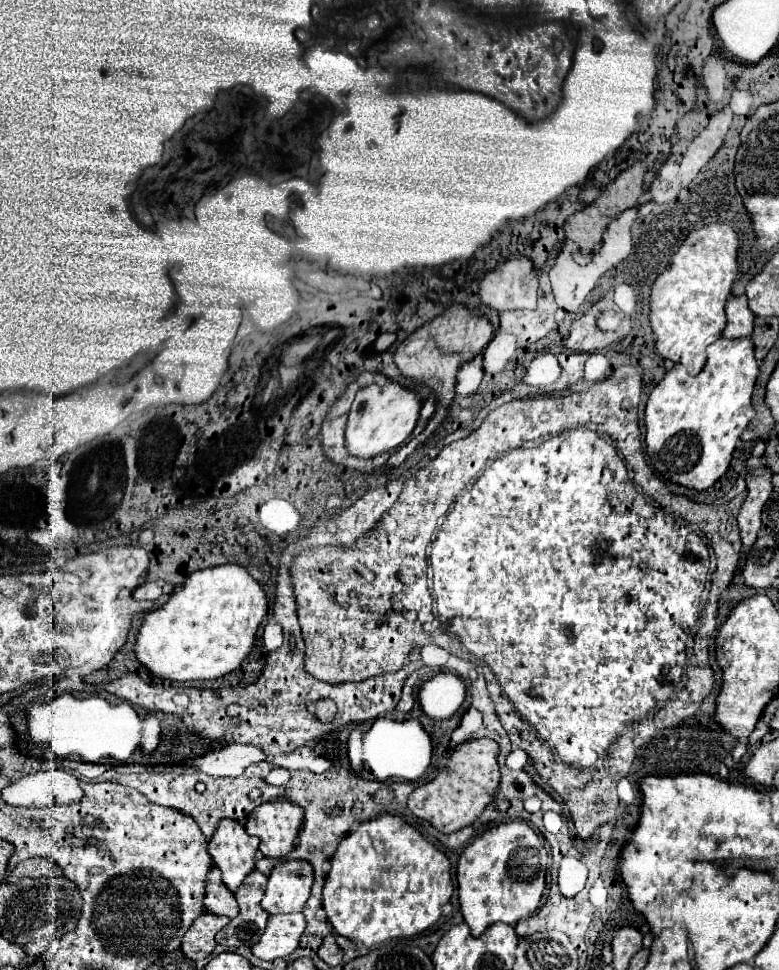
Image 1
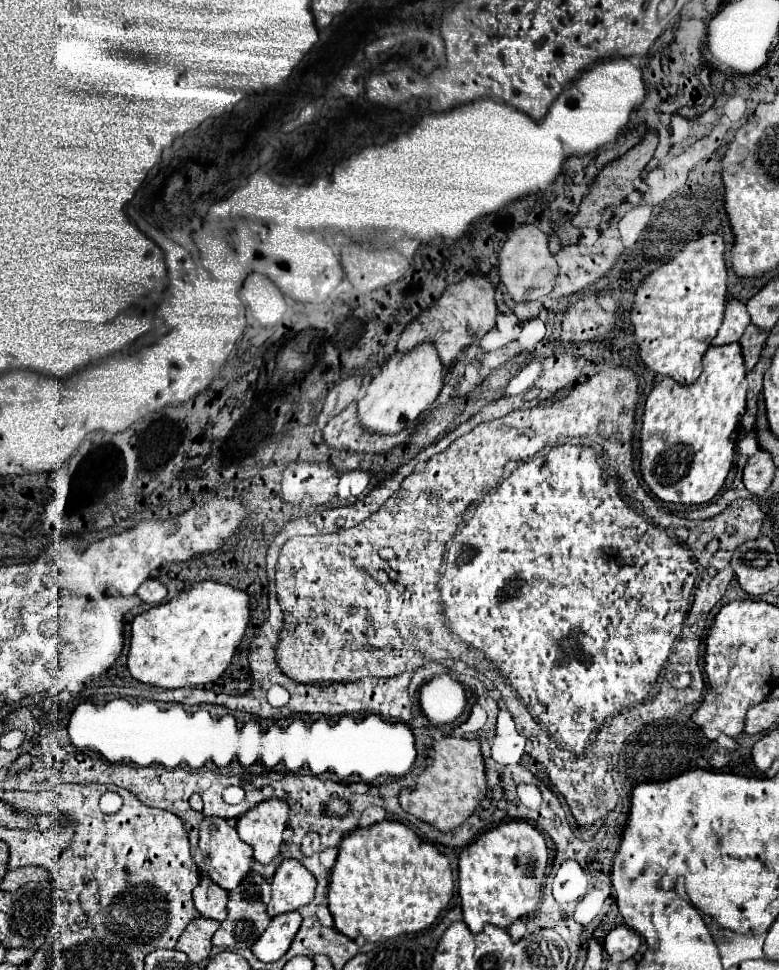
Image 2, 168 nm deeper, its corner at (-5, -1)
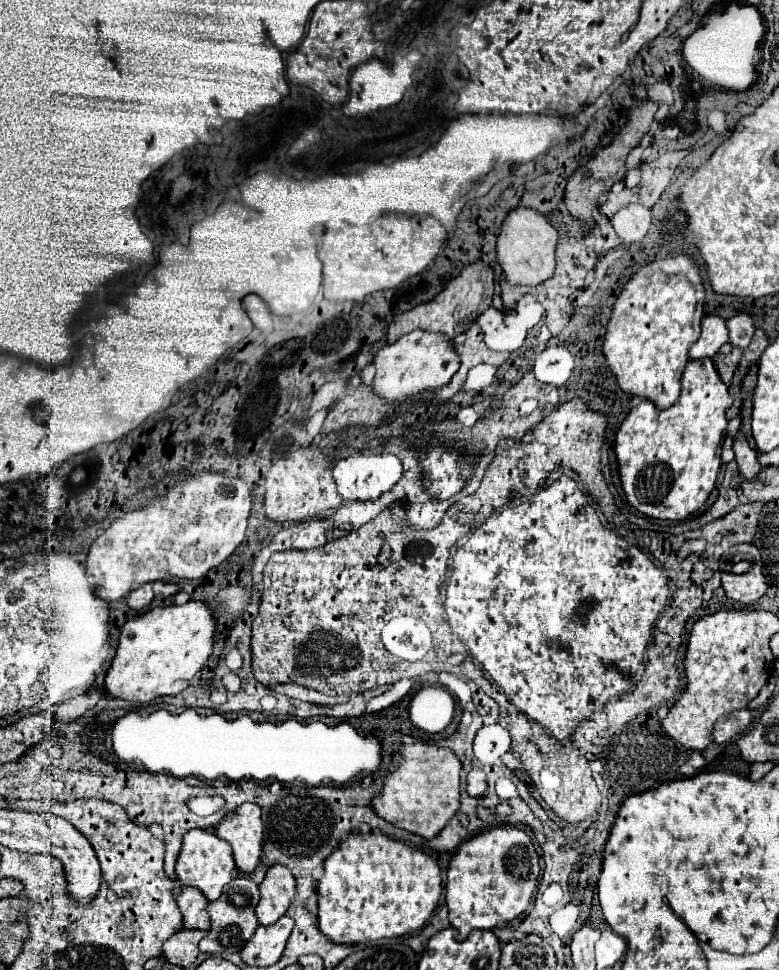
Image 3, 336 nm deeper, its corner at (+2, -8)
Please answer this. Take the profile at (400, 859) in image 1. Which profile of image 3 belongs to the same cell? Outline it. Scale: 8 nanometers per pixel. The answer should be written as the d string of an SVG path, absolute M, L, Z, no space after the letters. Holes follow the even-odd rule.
M349 834L325 860L325 874L317 884L319 930L335 944L359 944L363 940L405 936L425 926L437 908L441 890L441 870L427 854L385 834Z

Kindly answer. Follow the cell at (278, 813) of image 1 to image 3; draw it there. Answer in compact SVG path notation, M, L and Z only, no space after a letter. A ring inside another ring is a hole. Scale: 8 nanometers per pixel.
M241 804L215 826L215 832L231 844L235 864L241 872L251 874L259 866L263 850L263 820L257 804Z

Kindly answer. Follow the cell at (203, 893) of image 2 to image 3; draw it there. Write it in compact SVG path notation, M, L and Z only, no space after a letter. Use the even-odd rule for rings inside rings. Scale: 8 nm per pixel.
M181 886L177 902L183 912L185 928L197 928L197 930L211 928L211 920L209 920L209 912L207 912L209 900L203 896L201 890L195 890L191 886Z

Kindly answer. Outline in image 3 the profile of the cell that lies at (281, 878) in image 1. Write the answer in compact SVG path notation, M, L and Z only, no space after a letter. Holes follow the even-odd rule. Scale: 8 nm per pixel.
M273 864L265 880L261 882L261 900L257 904L257 918L259 924L267 926L277 922L281 916L287 914L287 908L291 906L293 898L297 896L297 886L295 886L295 876L287 866Z

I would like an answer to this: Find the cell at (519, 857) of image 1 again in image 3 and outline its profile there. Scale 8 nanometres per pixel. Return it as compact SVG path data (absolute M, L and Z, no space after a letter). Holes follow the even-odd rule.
M493 828L473 836L471 840L463 842L457 854L449 862L447 870L447 906L449 906L449 922L457 930L457 940L463 942L471 930L493 930L497 924L507 924L521 916L531 896L537 888L539 880L539 854L531 838L519 828Z

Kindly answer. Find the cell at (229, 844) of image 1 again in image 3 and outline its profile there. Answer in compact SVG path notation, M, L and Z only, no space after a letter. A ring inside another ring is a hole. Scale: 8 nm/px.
M189 830L183 838L183 850L177 858L177 878L183 880L185 886L195 886L199 888L207 900L215 900L219 898L223 886L227 886L233 878L233 870L235 870L235 858L231 852L231 846L221 840L213 830Z

